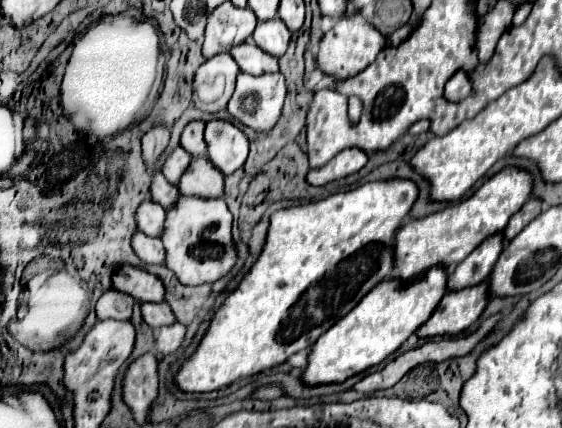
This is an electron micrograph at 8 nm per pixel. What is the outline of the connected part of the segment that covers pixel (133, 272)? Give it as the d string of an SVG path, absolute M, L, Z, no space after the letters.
M121 266L113 276L113 288L131 294L139 302L165 302L165 286L163 282L143 268Z

